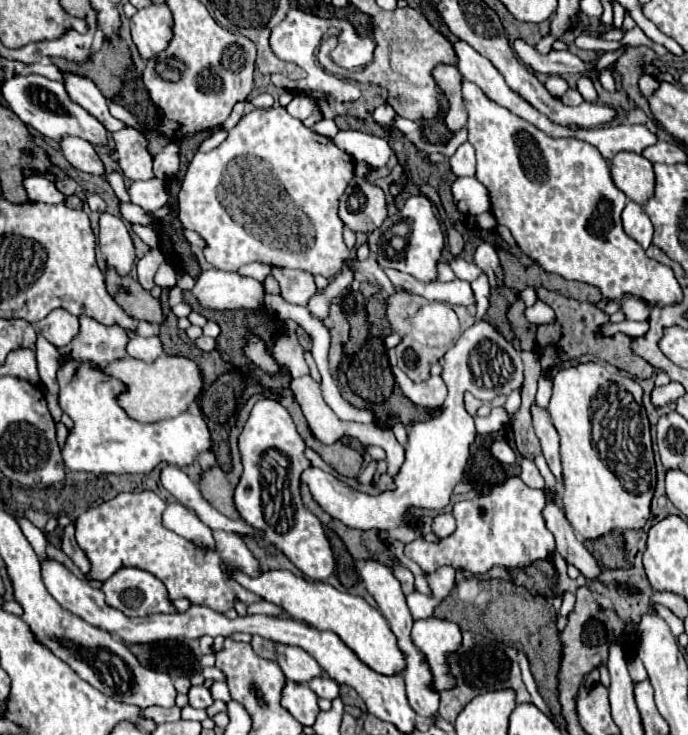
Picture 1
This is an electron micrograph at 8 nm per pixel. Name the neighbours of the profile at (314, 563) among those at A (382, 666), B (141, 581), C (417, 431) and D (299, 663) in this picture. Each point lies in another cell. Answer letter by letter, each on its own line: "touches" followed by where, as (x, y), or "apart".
A: touches (312, 579)
B: apart
C: touches (303, 472)
D: apart

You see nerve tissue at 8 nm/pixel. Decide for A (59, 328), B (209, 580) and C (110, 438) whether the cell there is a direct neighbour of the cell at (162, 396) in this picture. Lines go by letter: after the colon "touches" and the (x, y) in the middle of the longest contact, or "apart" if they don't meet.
A: apart
B: apart
C: touches (124, 409)

